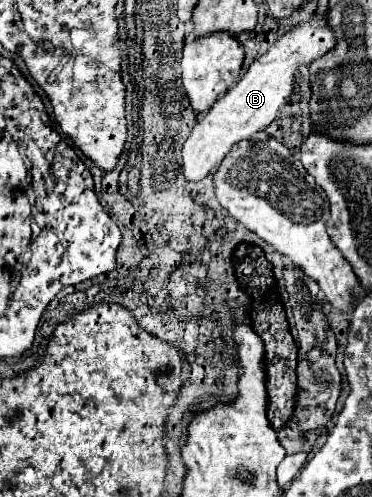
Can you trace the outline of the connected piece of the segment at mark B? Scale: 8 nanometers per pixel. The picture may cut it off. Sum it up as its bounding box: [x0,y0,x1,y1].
[183,16,333,182]

